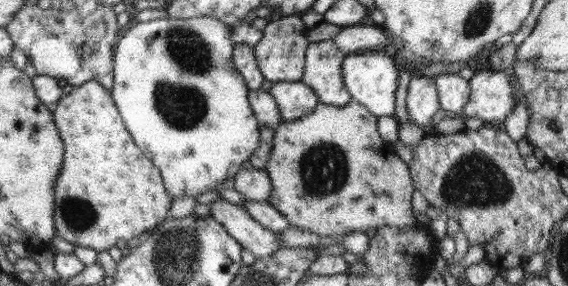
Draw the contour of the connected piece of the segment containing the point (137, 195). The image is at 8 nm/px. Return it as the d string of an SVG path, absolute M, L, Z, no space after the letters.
M89 80L82 84L82 86L73 87L72 92L67 95L62 95L60 100L56 102L52 107L54 124L60 133L60 138L64 143L64 164L62 170L60 170L60 176L54 184L54 202L55 202L55 216L54 223L56 227L57 236L72 243L74 246L85 247L94 249L97 252L108 251L112 247L118 246L120 243L124 243L134 237L140 237L147 234L148 230L154 229L163 221L170 218L170 209L172 207L172 195L166 191L164 187L164 181L162 181L162 175L160 175L159 168L154 166L154 163L146 157L144 151L140 150L140 147L136 145L130 131L126 130L123 123L122 115L119 113L114 99L109 90L106 90L102 84L95 80Z

